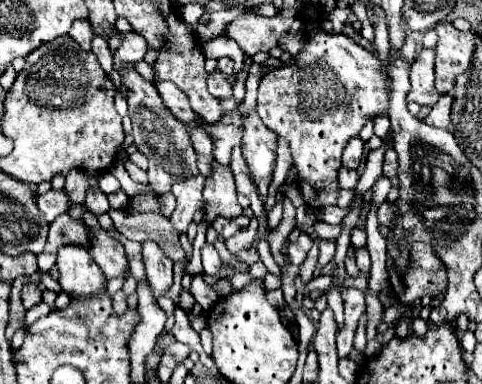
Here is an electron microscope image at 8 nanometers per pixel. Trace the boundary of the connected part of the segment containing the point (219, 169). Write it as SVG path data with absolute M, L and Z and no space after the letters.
M214 162L214 172L206 180L204 188L204 208L206 208L206 228L212 228L216 216L234 219L242 215L238 204L238 192L234 186L234 176L228 168Z

